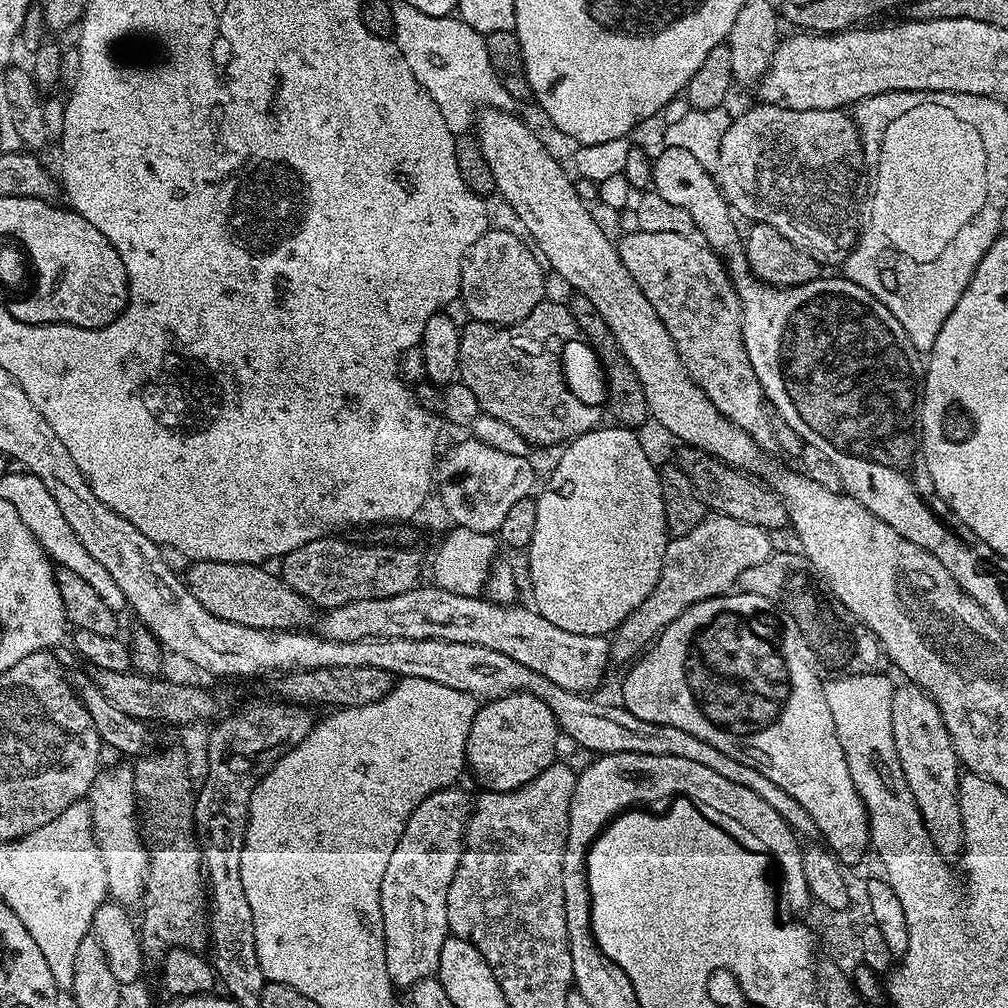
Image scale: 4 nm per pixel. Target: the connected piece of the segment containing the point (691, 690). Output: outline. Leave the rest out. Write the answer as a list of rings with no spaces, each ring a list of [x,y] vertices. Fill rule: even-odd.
[[[736,590],[731,594],[711,596],[702,602],[694,602],[686,610],[682,610],[682,614],[678,614],[678,618],[670,622],[670,626],[662,629],[647,651],[627,669],[629,672],[625,674],[624,685],[620,688],[622,698],[620,700],[626,710],[642,718],[643,721],[660,723],[662,726],[676,726],[681,730],[686,730],[686,734],[694,734],[695,738],[700,738],[702,742],[708,742],[711,746],[717,747],[730,758],[761,771],[766,778],[774,782],[775,786],[786,790],[790,798],[794,798],[798,806],[802,806],[806,814],[814,818],[823,843],[841,865],[856,864],[867,852],[870,852],[872,828],[868,825],[868,811],[854,786],[854,780],[850,778],[850,766],[846,762],[846,754],[842,754],[842,742],[838,742],[838,730],[834,730],[834,718],[830,714],[830,705],[826,702],[824,693],[825,681],[820,680],[821,673],[802,651],[801,641],[787,627],[786,629],[780,628],[780,623],[782,623],[781,617],[774,611],[772,603],[758,594]]]

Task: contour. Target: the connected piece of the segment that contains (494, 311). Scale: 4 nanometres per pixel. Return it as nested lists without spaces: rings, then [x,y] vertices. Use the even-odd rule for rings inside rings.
[[[506,229],[482,234],[478,242],[464,252],[460,269],[462,292],[458,300],[464,303],[471,319],[497,326],[517,324],[531,314],[534,306],[545,303],[545,269],[538,266],[532,248],[519,235],[508,233]]]

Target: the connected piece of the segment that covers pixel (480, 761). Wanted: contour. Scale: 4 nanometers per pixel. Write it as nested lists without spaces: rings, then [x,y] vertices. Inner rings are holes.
[[[514,692],[477,707],[466,742],[466,764],[485,789],[515,792],[555,761],[558,738],[560,730],[546,702],[528,692]]]

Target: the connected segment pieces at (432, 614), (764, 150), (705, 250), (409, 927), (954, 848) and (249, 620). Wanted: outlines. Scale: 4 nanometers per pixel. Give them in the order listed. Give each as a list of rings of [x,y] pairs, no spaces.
[[[417,586],[406,594],[398,594],[394,598],[378,598],[362,602],[346,602],[346,606],[329,608],[320,620],[319,635],[334,642],[358,642],[359,640],[377,640],[378,638],[438,638],[446,642],[472,643],[474,646],[489,647],[490,650],[501,651],[515,661],[528,666],[530,670],[550,678],[563,690],[581,694],[592,694],[604,680],[604,671],[610,668],[610,640],[608,636],[587,636],[586,634],[570,634],[570,630],[562,630],[554,626],[554,622],[546,622],[535,607],[519,608],[519,603],[498,604],[480,596],[463,596],[447,593],[435,586]]]
[[[763,102],[757,103],[757,105],[757,108],[748,108],[741,116],[737,115],[733,119],[732,125],[726,130],[726,134],[722,135],[721,153],[718,154],[714,175],[724,192],[724,197],[728,200],[733,213],[740,215],[741,212],[748,219],[748,222],[774,226],[774,230],[778,230],[778,234],[782,234],[782,238],[790,238],[790,242],[794,242],[794,246],[798,246],[803,252],[813,256],[822,266],[828,266],[828,264],[843,265],[845,258],[852,253],[852,248],[858,239],[858,229],[862,224],[862,216],[861,213],[859,216],[856,211],[859,208],[861,211],[862,200],[860,204],[860,195],[863,192],[865,195],[866,192],[866,184],[864,188],[864,148],[860,145],[862,133],[857,128],[855,119],[847,111],[839,108],[834,110],[790,110]]]
[[[631,231],[618,240],[622,262],[626,270],[630,270],[634,282],[638,282],[642,294],[646,294],[646,302],[650,302],[658,318],[662,318],[662,326],[666,326],[686,370],[692,375],[692,381],[700,385],[706,398],[714,402],[716,409],[731,424],[750,434],[752,441],[761,448],[771,449],[774,441],[768,421],[764,391],[758,382],[758,374],[754,374],[754,366],[750,366],[750,358],[746,354],[744,345],[742,334],[744,311],[723,260],[707,244],[692,236]]]
[[[460,786],[443,788],[426,798],[406,822],[386,874],[382,874],[380,905],[386,942],[386,966],[393,985],[411,990],[427,976],[436,976],[442,946],[450,935],[446,918],[446,894],[454,882],[454,870],[464,853],[464,827],[470,815],[470,796]]]
[[[900,682],[892,689],[892,705],[890,706],[890,726],[894,730],[894,750],[898,750],[898,758],[902,762],[902,774],[908,783],[910,794],[920,811],[920,819],[928,830],[928,837],[939,856],[959,857],[964,851],[964,823],[960,813],[960,778],[962,765],[956,756],[954,746],[950,742],[950,734],[946,730],[946,722],[942,722],[942,714],[938,706],[914,683]]]
[[[197,560],[189,563],[186,583],[194,598],[210,610],[218,618],[226,622],[238,622],[238,626],[250,626],[251,628],[267,628],[269,630],[300,630],[312,620],[314,605],[302,594],[295,592],[286,581],[275,571],[267,572],[267,567],[258,564],[227,564],[226,562],[210,562],[209,560]]]

